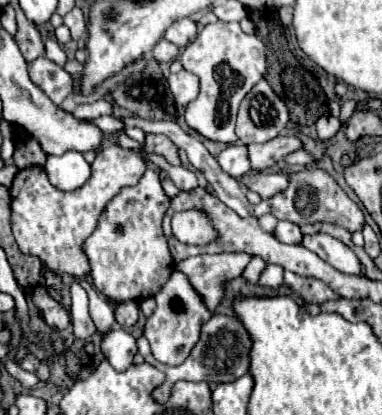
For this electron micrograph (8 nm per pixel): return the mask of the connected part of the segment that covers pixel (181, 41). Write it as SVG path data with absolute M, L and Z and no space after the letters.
M178 19L164 33L164 39L174 43L176 47L186 47L194 37L196 37L196 23L192 19Z

